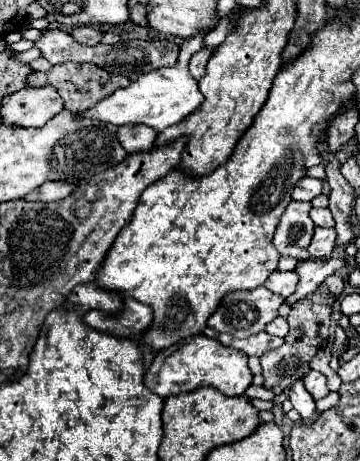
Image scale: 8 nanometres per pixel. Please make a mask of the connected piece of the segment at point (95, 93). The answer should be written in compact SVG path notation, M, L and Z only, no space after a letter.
M61 63L53 65L49 71L33 71L29 73L27 87L55 87L65 103L65 109L71 113L83 113L107 95L115 93L121 87L127 87L131 81L125 75L113 75L107 73L105 69L89 63Z

